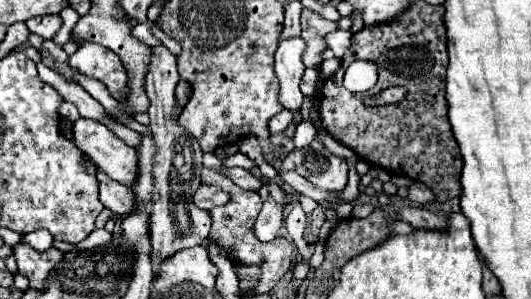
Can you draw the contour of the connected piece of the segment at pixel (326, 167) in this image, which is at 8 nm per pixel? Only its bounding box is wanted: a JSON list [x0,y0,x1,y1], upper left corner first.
[273,140,347,190]

